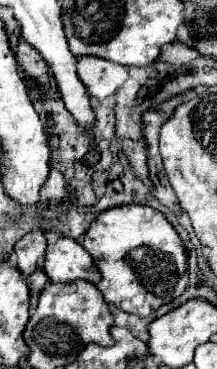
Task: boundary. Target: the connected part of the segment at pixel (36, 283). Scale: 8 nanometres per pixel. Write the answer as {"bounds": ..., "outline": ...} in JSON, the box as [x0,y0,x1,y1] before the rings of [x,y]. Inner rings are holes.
{"bounds":[28,267,48,311],"outline":[[[38,267],[30,277],[28,277],[28,287],[30,287],[30,309],[34,311],[38,295],[42,291],[42,287],[48,283],[48,275]]]}

